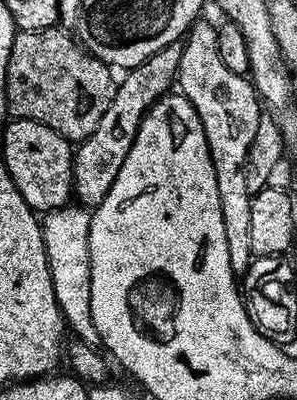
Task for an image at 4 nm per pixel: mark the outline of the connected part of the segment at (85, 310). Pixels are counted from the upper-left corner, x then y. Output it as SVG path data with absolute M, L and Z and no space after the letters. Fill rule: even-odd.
M67 204L61 210L51 210L41 219L44 248L48 256L48 268L52 276L52 288L56 292L56 300L66 317L66 323L74 330L79 339L89 344L99 341L96 328L92 324L92 276L90 275L90 216L91 211L81 204Z

